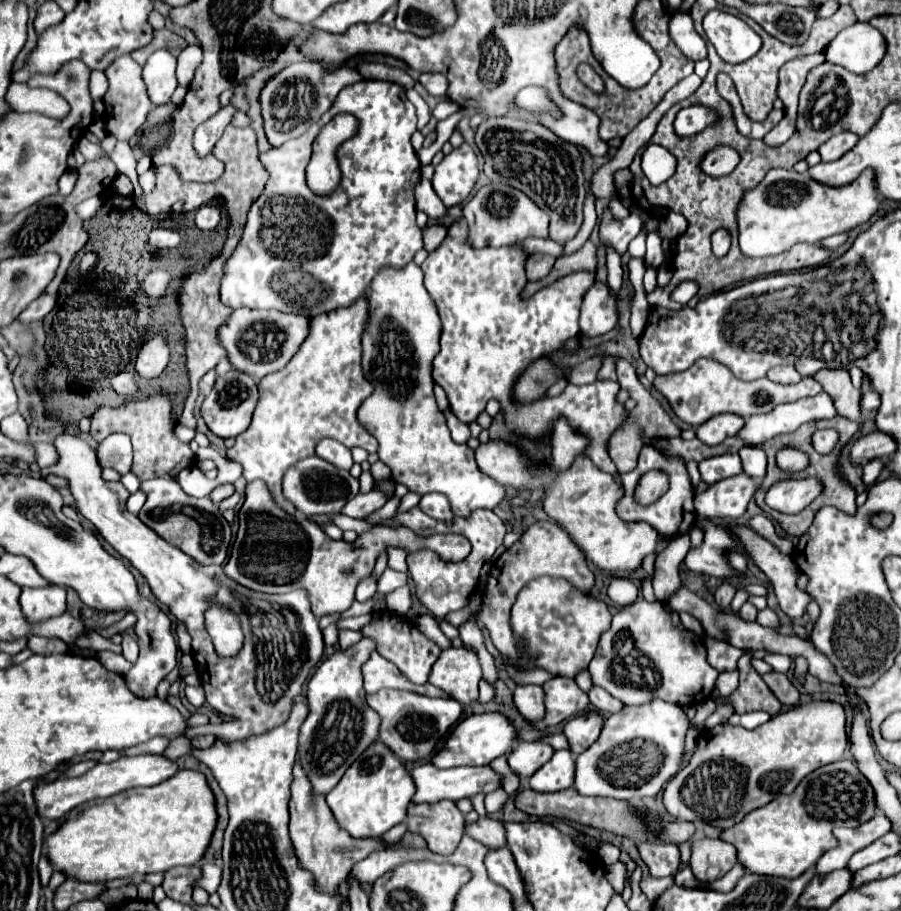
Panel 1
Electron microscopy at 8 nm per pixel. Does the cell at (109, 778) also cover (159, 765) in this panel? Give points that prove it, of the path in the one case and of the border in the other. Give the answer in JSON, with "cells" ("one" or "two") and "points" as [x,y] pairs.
{"cells":"one","points":[[132,770]]}

